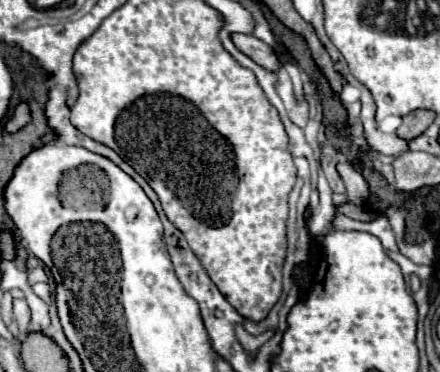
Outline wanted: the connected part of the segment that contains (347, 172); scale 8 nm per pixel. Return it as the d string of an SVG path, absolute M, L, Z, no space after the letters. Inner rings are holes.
M338 162L336 168L338 168L338 174L344 180L346 198L354 204L362 204L368 198L368 184L366 184L362 172L350 162Z

